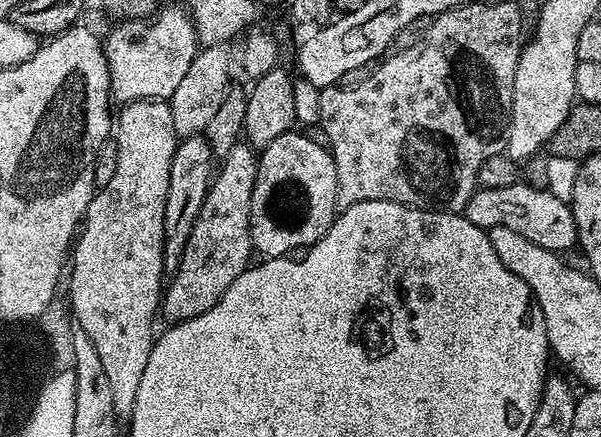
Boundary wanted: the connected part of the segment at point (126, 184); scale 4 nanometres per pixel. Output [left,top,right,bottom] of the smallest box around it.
[68,99,180,421]

